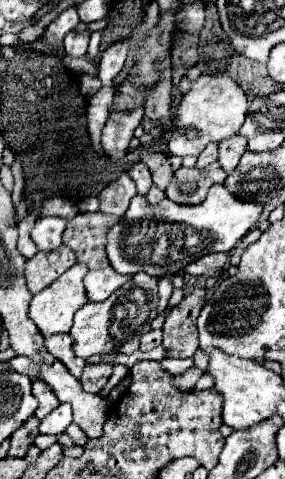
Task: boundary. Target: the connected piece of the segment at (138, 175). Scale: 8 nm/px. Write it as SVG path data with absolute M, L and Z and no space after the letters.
M137 161L137 163L131 165L129 177L137 183L137 193L145 195L149 191L149 187L151 187L151 173L149 173L149 169L147 169L147 165L143 161Z

